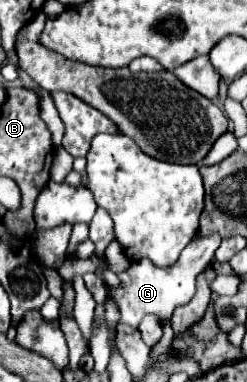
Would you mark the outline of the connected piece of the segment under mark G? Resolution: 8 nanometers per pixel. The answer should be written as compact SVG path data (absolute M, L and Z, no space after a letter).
M197 234L185 246L179 260L169 268L157 268L151 260L133 262L127 272L119 274L123 286L113 288L115 302L119 304L119 310L121 310L121 322L125 322L129 326L139 326L139 322L145 314L155 314L159 318L165 318L165 316L171 316L177 306L187 304L195 294L197 276L201 272L205 272L207 266L211 266L219 244L221 244L221 236L217 236L217 234L213 234L213 236L199 236Z

